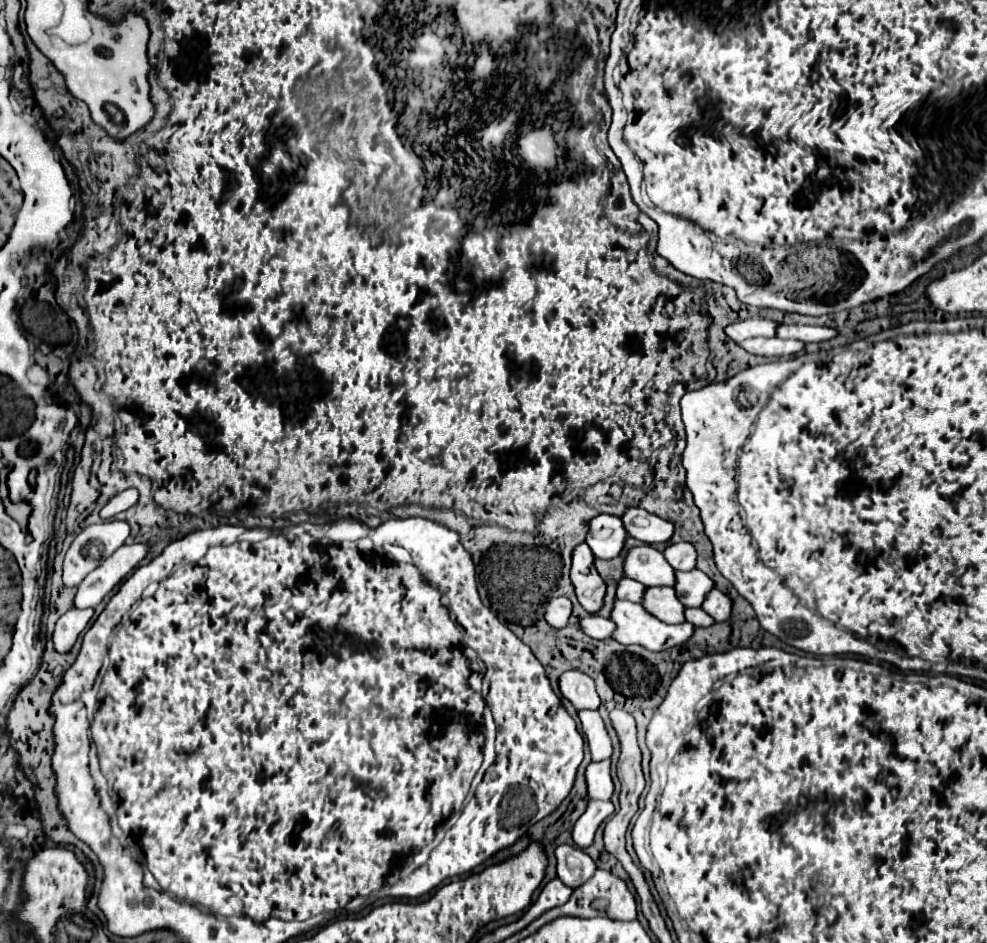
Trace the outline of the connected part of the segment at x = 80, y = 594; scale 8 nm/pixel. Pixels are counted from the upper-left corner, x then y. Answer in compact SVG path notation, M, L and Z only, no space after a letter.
M133 543L119 547L111 557L103 561L97 569L93 569L77 587L75 607L95 607L103 601L103 597L119 585L149 553L151 543Z

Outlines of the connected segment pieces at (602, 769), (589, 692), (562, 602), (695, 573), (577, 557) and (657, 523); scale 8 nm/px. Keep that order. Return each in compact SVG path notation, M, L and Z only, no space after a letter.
M599 761L599 763L591 763L587 767L587 791L589 791L589 799L601 799L601 801L609 801L615 785L611 779L611 761Z
M565 671L559 677L559 687L563 697L571 701L571 705L581 711L581 709L591 709L597 711L601 705L601 699L595 689L595 681L583 673L583 671Z
M557 597L553 601L549 601L547 605L547 613L545 613L545 619L549 625L553 625L555 629L563 629L567 623L569 623L569 617L571 617L571 611L573 611L573 605L567 597Z
M693 569L687 573L675 571L675 577L677 577L675 591L679 595L679 601L683 601L685 607L701 607L703 597L707 597L707 593L715 587L711 577L707 577L699 569Z
M581 543L573 551L573 567L571 567L571 581L575 585L575 593L583 609L591 615L595 615L605 601L605 591L607 585L597 573L595 565L595 555L591 553L587 543Z
M629 507L621 519L631 537L649 545L667 543L675 533L675 525L671 521L651 515L639 507Z

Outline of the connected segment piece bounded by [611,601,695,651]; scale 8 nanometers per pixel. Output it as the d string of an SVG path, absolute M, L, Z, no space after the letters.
M615 601L611 619L617 623L613 637L623 645L643 645L649 651L663 651L681 645L693 637L695 627L691 623L667 625L645 613L643 605L631 601Z

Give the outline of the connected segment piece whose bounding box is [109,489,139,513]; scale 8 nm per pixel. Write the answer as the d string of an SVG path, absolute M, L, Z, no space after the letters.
M125 489L125 491L117 493L117 495L111 499L111 501L117 501L117 503L113 503L113 507L109 507L109 509L111 509L111 511L113 511L113 509L117 509L117 513L127 511L131 505L135 505L135 503L137 503L139 493L137 493L137 489L133 489L133 499L131 499L129 495L131 495L131 491L129 491L129 489Z

